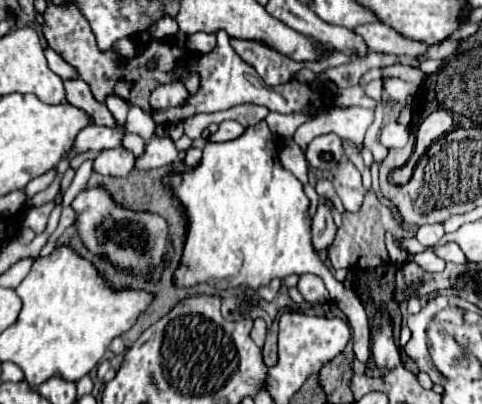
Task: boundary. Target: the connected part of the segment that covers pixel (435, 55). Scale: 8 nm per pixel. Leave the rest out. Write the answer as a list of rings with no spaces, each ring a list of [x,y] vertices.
[[[444,39],[442,43],[432,45],[430,51],[424,57],[420,57],[420,59],[428,59],[428,57],[432,57],[432,59],[446,59],[446,57],[450,57],[456,51],[456,47],[458,47],[456,39]]]

